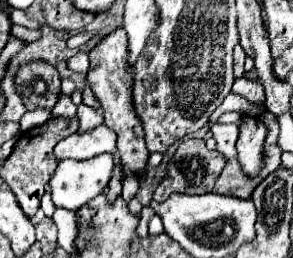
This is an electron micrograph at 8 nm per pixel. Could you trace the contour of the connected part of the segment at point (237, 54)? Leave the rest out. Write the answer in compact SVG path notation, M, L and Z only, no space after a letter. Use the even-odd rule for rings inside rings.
M240 44L234 48L234 76L240 78L244 76L244 58L246 58L246 52L240 48Z

